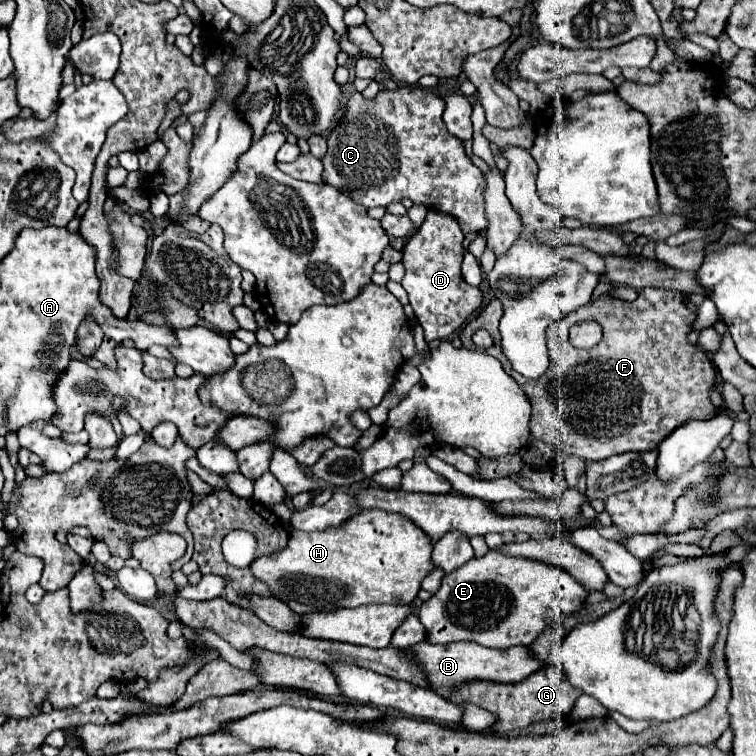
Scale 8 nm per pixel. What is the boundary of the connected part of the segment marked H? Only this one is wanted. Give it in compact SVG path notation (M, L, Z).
M361 510L333 530L291 530L289 542L277 554L251 562L253 576L265 582L279 600L295 600L313 608L357 608L363 604L409 604L421 580L433 570L433 544L409 518L385 510Z

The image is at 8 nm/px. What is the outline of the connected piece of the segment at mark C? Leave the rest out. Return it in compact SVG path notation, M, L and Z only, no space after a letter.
M397 88L379 92L373 100L365 100L359 92L347 98L347 112L341 122L327 136L327 154L323 158L325 182L349 194L365 208L387 206L403 198L415 204L425 204L429 210L451 214L459 220L465 234L479 230L485 232L489 220L485 218L485 178L483 172L467 158L463 144L449 134L443 122L443 108L439 96L427 88Z

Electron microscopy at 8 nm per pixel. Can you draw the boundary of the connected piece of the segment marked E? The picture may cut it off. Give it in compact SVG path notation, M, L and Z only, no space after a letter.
M491 550L447 574L441 588L423 602L419 620L431 644L469 640L489 648L527 646L545 626L583 608L585 596L585 588L561 568Z

